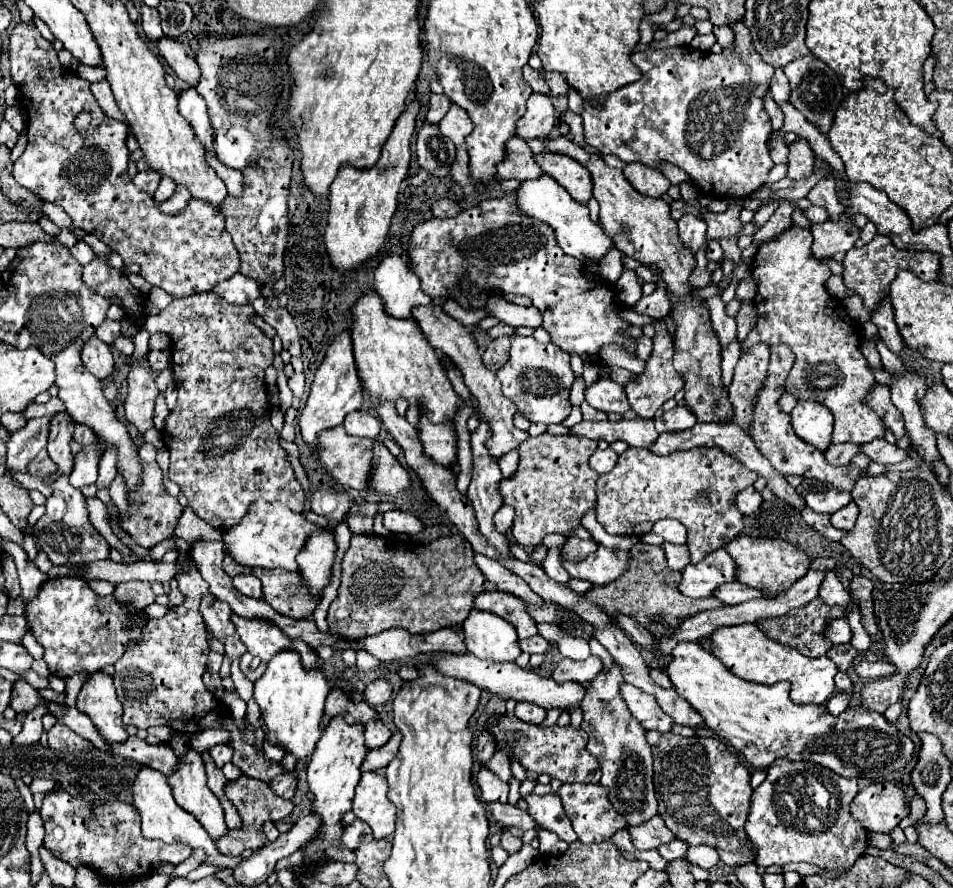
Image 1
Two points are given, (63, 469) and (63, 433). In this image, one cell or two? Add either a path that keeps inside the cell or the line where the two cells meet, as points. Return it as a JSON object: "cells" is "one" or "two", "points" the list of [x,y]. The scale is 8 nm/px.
{"cells":"one","points":[[64,456]]}

